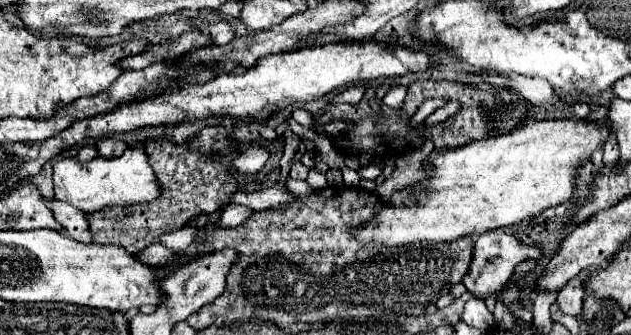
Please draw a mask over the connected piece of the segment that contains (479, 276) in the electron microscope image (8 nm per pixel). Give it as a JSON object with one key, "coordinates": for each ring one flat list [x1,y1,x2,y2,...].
{"coordinates":[[499,229,499,231,489,231,477,237,475,241,475,251,473,251,473,261,471,261,471,269,469,275,465,275,463,285,467,287,469,293,473,293,479,299,489,297,491,293,497,293,503,289,503,285,507,283,507,279,511,279,515,265,519,265,525,259,541,260,544,256,539,253,539,249,525,245,521,239,517,239,515,235]]}

